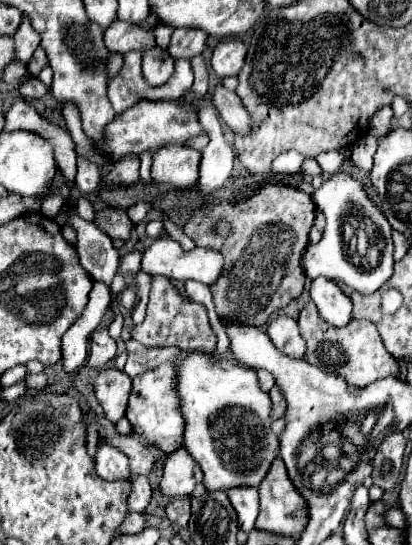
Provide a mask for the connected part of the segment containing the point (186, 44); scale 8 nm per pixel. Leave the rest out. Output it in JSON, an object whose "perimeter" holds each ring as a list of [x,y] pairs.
{"perimeter":[[[174,29],[170,39],[170,51],[174,59],[180,59],[180,57],[192,59],[204,49],[206,39],[208,39],[208,33],[204,33],[202,29]]]}

